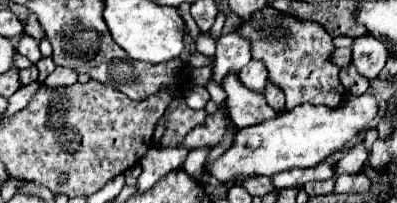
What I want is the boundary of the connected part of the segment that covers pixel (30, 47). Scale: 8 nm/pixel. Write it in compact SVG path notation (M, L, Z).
M23 34L21 42L19 42L19 46L17 46L17 52L19 52L21 56L29 58L33 64L37 64L37 62L41 60L41 52L39 52L37 40L33 40L33 38L27 36L27 34Z

